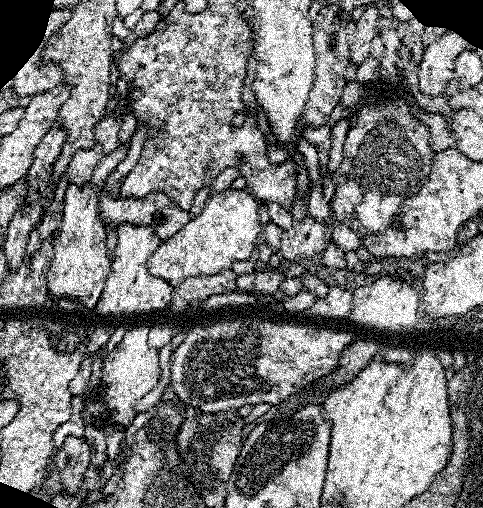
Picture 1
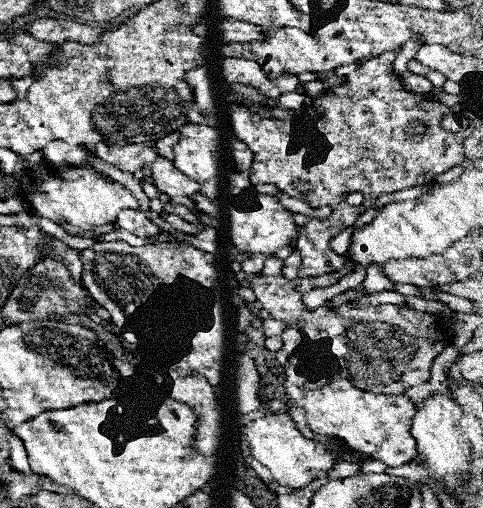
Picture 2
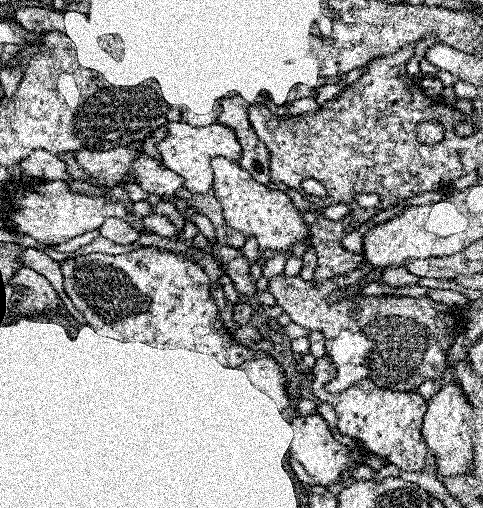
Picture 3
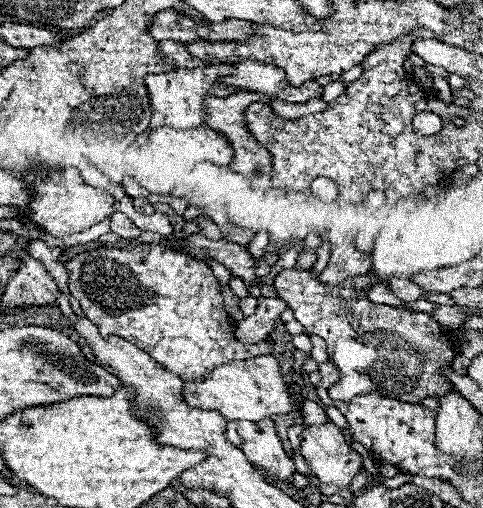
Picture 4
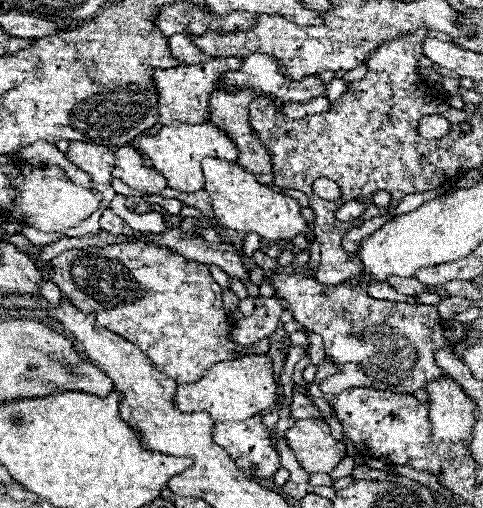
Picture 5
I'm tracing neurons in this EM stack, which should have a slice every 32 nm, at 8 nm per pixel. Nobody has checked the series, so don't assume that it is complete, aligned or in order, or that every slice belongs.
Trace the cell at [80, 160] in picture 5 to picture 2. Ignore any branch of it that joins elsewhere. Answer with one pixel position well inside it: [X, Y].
[129, 159]

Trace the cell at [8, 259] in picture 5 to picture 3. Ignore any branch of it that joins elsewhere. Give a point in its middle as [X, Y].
[28, 292]

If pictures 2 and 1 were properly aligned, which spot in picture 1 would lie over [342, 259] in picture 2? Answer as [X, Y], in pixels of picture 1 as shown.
[290, 160]

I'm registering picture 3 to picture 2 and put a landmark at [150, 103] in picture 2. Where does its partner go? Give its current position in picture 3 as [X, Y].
[133, 102]

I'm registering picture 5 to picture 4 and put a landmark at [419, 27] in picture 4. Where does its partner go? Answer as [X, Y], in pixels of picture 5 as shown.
[432, 30]

